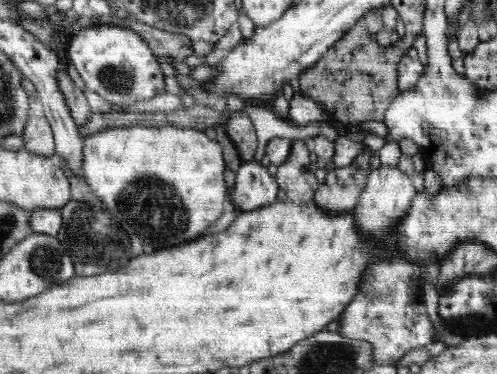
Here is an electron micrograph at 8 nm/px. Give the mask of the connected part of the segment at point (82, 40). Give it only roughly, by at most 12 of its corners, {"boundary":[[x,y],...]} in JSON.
{"boundary":[[130,27],[72,33],[68,57],[112,105],[166,92],[164,70]]}

